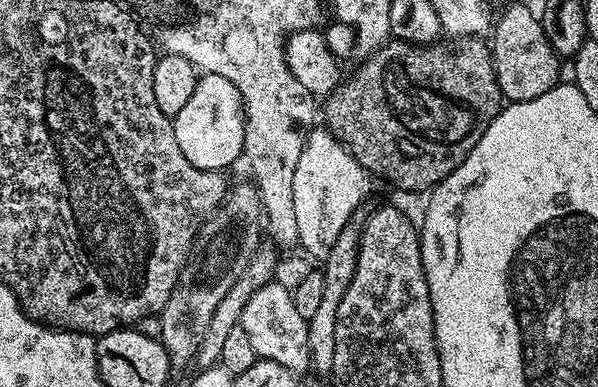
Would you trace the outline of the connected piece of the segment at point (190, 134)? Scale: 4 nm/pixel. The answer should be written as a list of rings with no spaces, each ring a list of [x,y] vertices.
[[[201,73],[194,96],[190,96],[182,112],[174,115],[172,127],[174,136],[178,136],[178,148],[194,168],[227,171],[227,166],[244,154],[244,99],[226,76]]]

